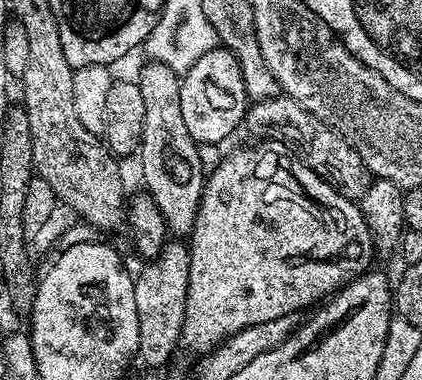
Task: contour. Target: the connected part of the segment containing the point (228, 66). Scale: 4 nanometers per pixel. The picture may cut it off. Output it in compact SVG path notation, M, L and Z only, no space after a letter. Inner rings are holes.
M218 47L207 51L207 55L203 55L183 74L179 107L183 111L183 124L198 146L217 145L227 140L237 128L242 128L247 108L245 80L230 49Z

